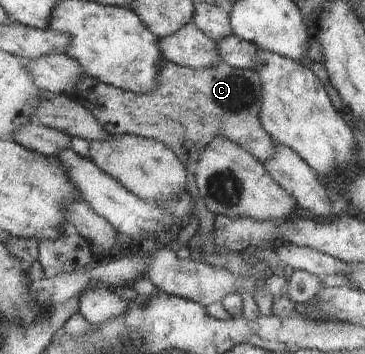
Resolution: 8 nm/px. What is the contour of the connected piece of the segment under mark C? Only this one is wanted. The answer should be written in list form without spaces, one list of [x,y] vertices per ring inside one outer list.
[[[164,60],[158,65],[156,81],[159,84],[150,92],[137,94],[117,89],[97,81],[94,77],[83,75],[78,77],[74,85],[74,92],[68,97],[91,113],[107,135],[125,134],[161,142],[178,157],[184,167],[188,165],[192,168],[195,165],[200,151],[202,152],[204,145],[213,136],[236,143],[261,163],[272,154],[274,146],[270,136],[264,132],[258,120],[260,82],[252,69],[232,68],[219,62],[216,66],[196,70]]]

